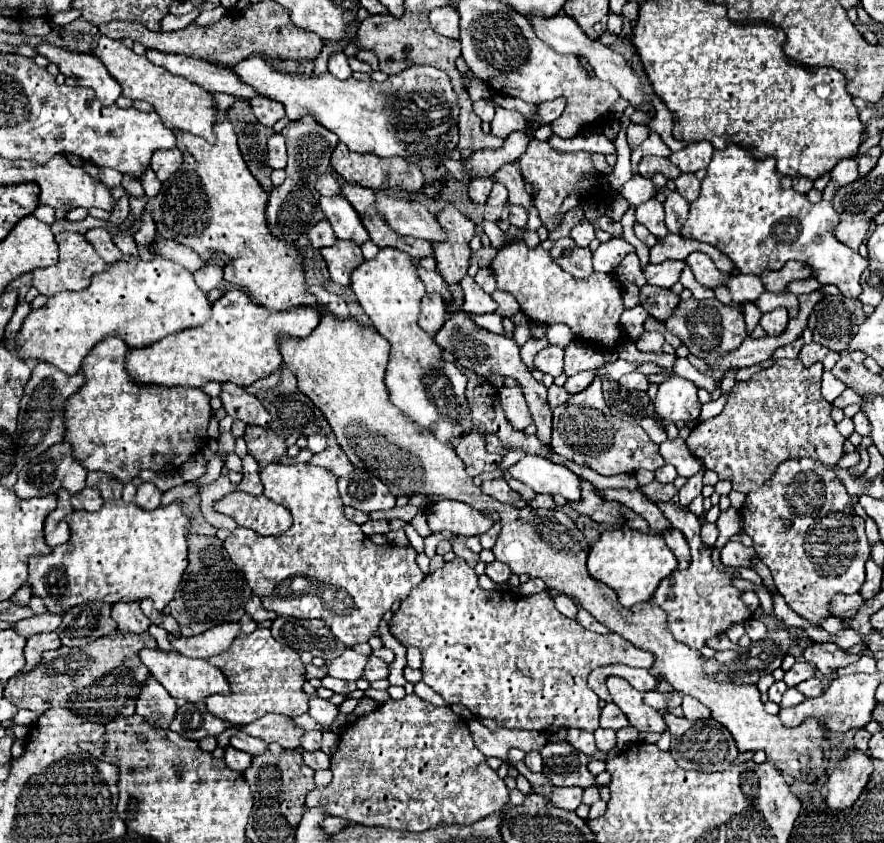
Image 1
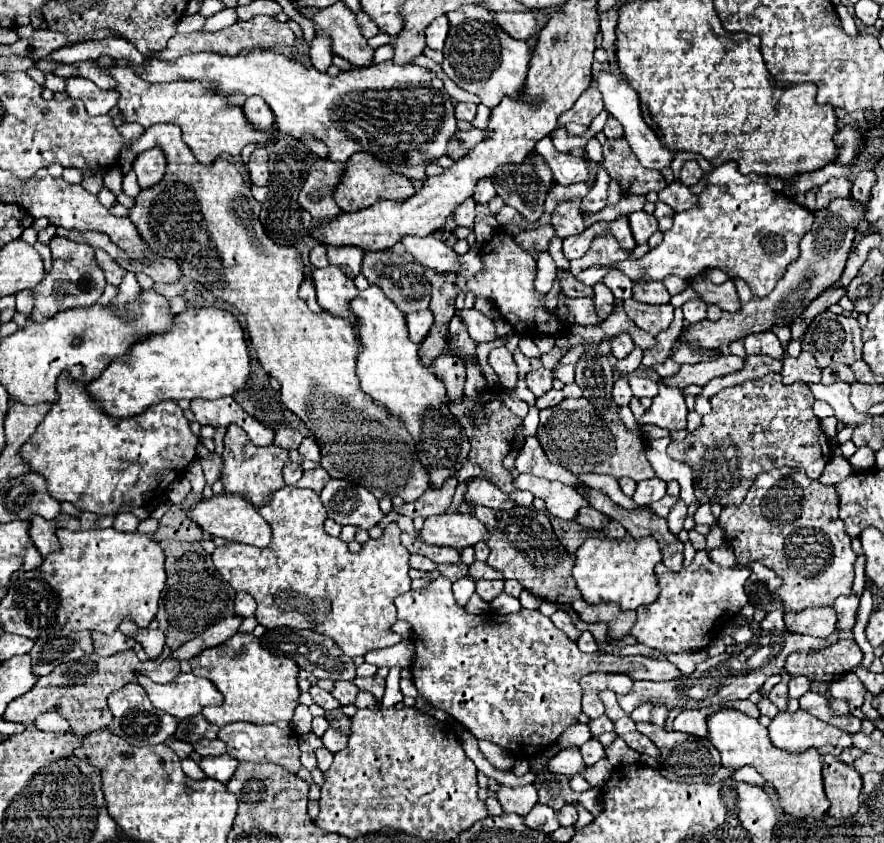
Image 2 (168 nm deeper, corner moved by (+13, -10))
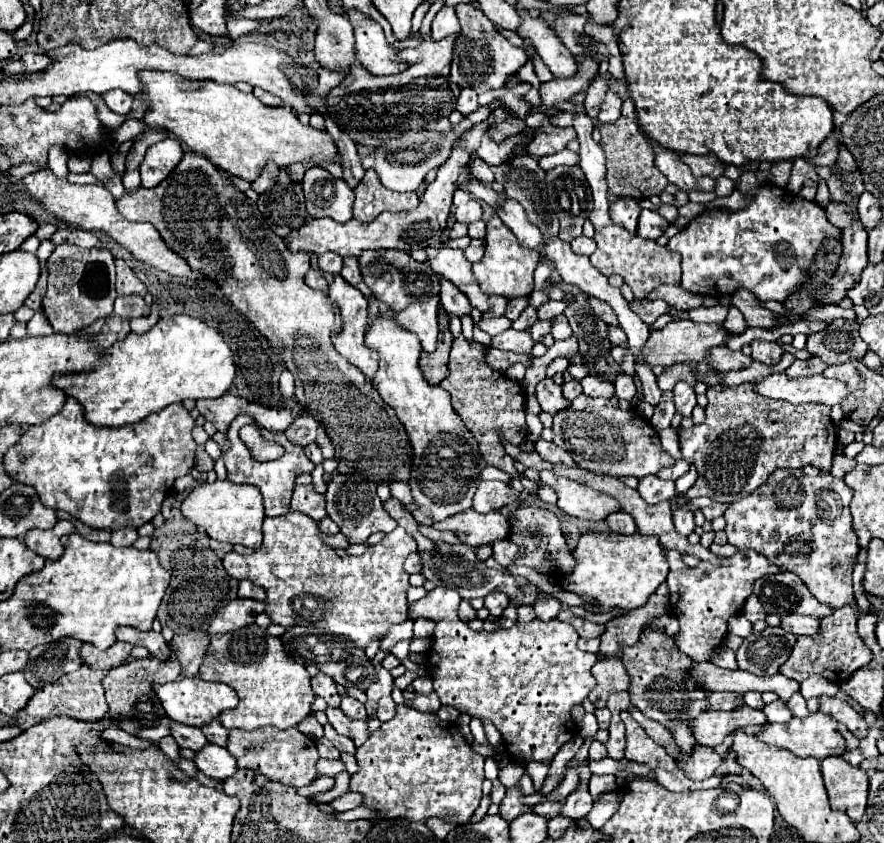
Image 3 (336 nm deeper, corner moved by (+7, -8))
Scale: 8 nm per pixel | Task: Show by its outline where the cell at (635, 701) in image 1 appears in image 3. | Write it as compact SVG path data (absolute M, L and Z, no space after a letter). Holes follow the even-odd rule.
M622 711L620 717L626 725L626 759L646 763L652 767L660 765L668 771L676 769L676 761L660 745L650 741L650 737L646 737L646 733L642 733L642 727L632 719L632 715L628 711Z

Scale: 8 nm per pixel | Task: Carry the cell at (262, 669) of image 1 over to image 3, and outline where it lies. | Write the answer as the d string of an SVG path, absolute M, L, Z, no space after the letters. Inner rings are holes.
M248 625L234 633L212 635L206 657L200 665L200 679L226 683L238 693L238 707L218 717L226 729L290 729L310 713L310 703L314 701L306 667L284 651L278 637L268 635L266 629L258 625Z

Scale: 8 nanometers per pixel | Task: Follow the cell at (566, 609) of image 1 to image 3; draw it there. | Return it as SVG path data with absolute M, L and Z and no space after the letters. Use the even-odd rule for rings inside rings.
M570 617L568 623L578 631L580 637L600 637L604 631L604 625L596 625L596 623L580 619L580 617Z

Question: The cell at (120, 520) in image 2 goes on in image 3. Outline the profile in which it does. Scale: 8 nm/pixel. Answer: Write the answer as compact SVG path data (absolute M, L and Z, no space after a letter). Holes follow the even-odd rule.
M126 527L126 529L112 531L110 543L112 543L114 547L124 547L124 545L132 545L136 539L138 539L138 531L136 531L134 527Z

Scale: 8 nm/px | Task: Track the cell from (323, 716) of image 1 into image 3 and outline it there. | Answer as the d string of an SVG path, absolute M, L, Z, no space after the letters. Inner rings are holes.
M330 723L324 725L324 737L326 737L326 739L328 739L328 741L338 749L338 751L346 751L346 753L354 753L354 751L356 751L354 743L352 743L348 737L338 735Z

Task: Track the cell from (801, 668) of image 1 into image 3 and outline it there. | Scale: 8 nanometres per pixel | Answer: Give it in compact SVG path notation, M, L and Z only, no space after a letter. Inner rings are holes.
M810 675L806 681L800 683L800 693L802 693L804 699L820 697L820 695L834 697L838 693L838 685L834 685L832 681L824 679L822 675Z

